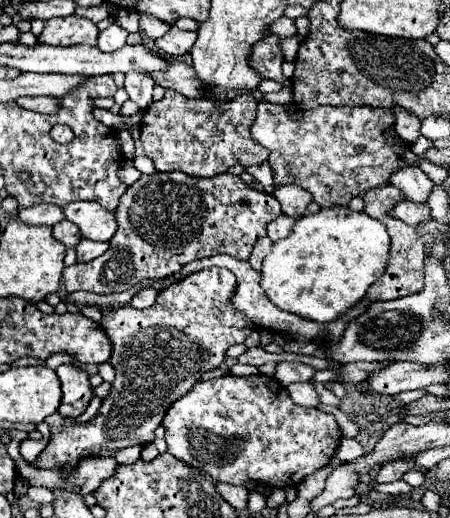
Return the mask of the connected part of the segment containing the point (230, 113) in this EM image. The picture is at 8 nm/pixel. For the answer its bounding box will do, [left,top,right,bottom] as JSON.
[140,89,270,177]

